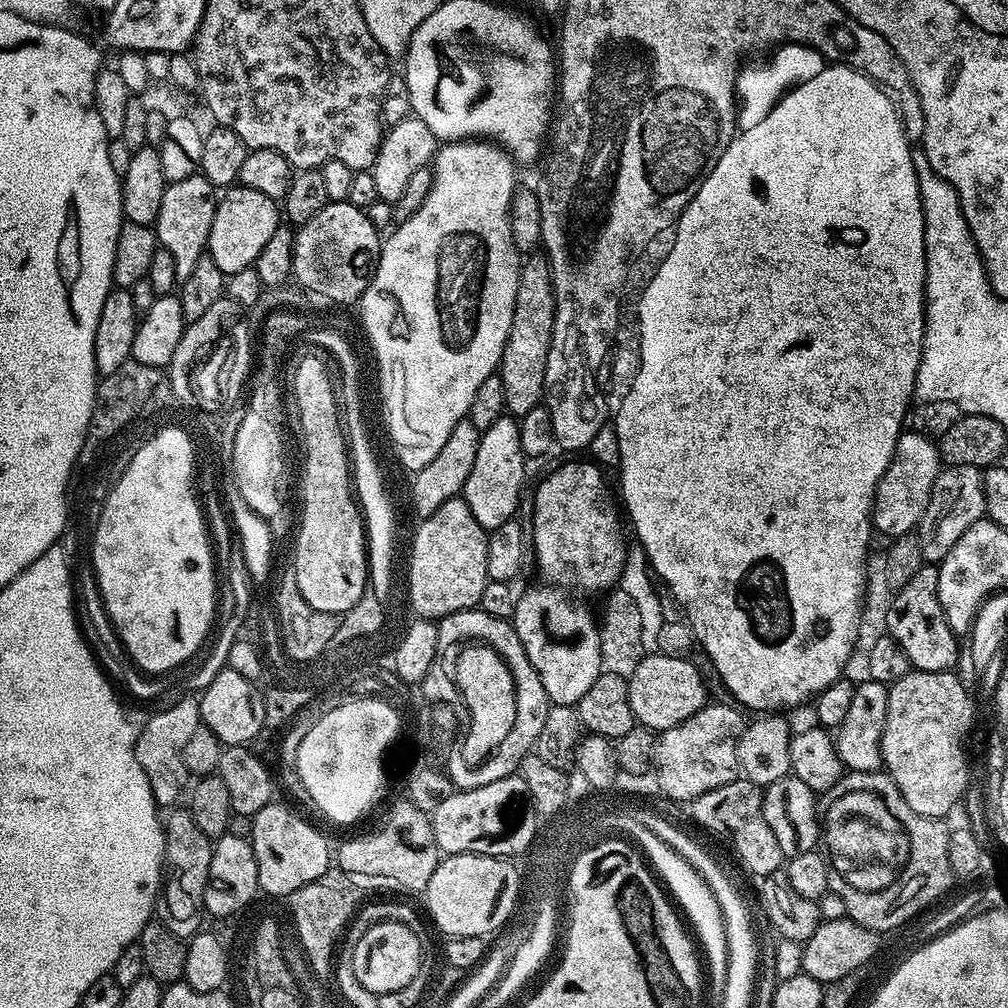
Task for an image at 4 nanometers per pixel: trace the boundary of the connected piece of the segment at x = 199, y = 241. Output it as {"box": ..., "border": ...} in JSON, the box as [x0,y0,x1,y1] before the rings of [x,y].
{"box":[154,174,217,282],"border":[[[199,174],[182,178],[182,182],[174,182],[165,187],[162,194],[162,206],[158,210],[154,227],[159,247],[170,250],[170,255],[174,257],[177,281],[182,282],[190,278],[190,270],[194,270],[198,258],[206,255],[210,226],[214,222],[217,203],[217,189]]]}

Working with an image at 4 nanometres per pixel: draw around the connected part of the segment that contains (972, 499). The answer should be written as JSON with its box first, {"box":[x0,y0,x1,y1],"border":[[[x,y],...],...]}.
{"box":[918,465,985,565],"border":[[[947,465],[934,482],[930,506],[926,506],[926,514],[922,514],[918,525],[925,561],[939,565],[946,554],[950,554],[954,542],[958,542],[958,538],[962,538],[970,526],[974,526],[977,520],[985,519],[985,516],[983,471],[974,466]]]}

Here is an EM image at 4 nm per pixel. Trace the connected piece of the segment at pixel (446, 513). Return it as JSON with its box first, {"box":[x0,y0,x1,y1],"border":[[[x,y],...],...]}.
{"box":[406,498,488,621],"border":[[[463,498],[442,502],[434,514],[423,517],[412,540],[412,556],[406,563],[412,568],[412,597],[414,610],[432,612],[432,621],[449,616],[458,610],[479,605],[482,590],[488,585],[486,546],[488,532],[470,514]]]}

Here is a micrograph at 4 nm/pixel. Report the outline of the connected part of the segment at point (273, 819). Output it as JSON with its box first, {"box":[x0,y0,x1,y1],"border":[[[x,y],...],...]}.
{"box":[250,802,330,898],"border":[[[279,802],[267,804],[252,817],[250,837],[254,858],[258,866],[259,891],[269,892],[272,896],[287,898],[294,890],[314,882],[330,867],[330,848],[328,840],[312,824],[307,824],[296,812],[283,808]]]}

